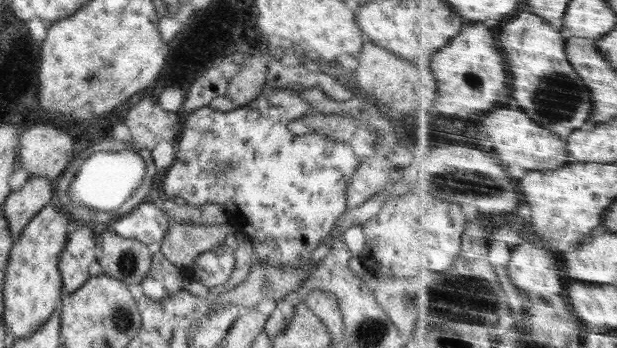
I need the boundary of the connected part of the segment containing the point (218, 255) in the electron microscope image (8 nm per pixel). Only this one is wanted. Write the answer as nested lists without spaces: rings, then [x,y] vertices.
[[[224,247],[203,252],[195,257],[194,263],[187,268],[181,268],[189,280],[199,282],[206,288],[221,286],[225,284],[235,264],[234,255]]]

